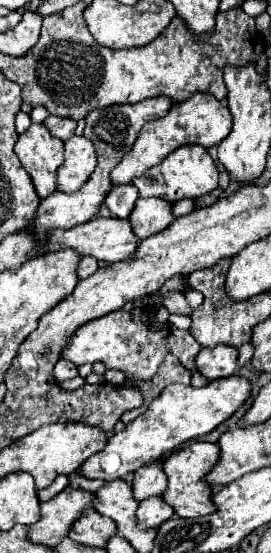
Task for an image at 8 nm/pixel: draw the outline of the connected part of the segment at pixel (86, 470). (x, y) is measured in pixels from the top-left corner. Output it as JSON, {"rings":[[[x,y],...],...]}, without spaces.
{"rings":[[[235,375],[235,379],[211,381],[207,387],[201,387],[201,389],[195,389],[191,385],[185,387],[177,383],[171,387],[165,387],[163,393],[147,407],[143,415],[127,423],[123,431],[111,435],[107,439],[105,449],[89,457],[79,467],[79,475],[87,479],[103,479],[103,481],[129,479],[141,465],[161,459],[163,455],[175,451],[181,443],[213,431],[219,423],[229,419],[243,405],[249,391],[251,391],[249,381],[239,375]]]}

